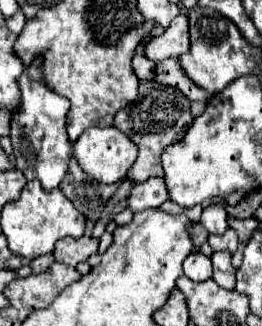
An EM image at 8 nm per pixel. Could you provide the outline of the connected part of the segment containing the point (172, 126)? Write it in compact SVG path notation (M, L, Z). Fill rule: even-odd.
M141 80L139 82L139 96L135 102L125 106L115 114L115 128L119 128L123 134L127 134L139 148L139 156L135 164L129 168L127 178L135 184L145 182L151 176L163 176L161 166L161 154L169 144L175 144L183 138L185 130L191 126L191 106L185 94L181 94L177 88L163 86L157 80Z

